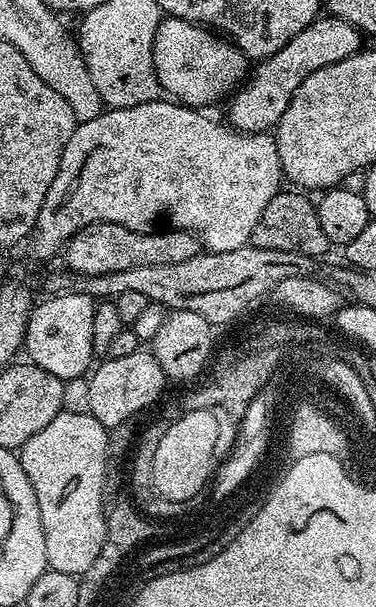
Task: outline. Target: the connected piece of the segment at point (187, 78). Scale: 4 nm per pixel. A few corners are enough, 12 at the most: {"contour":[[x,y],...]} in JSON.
{"contour":[[160,19],[151,65],[160,89],[206,109],[249,72],[230,39]]}

